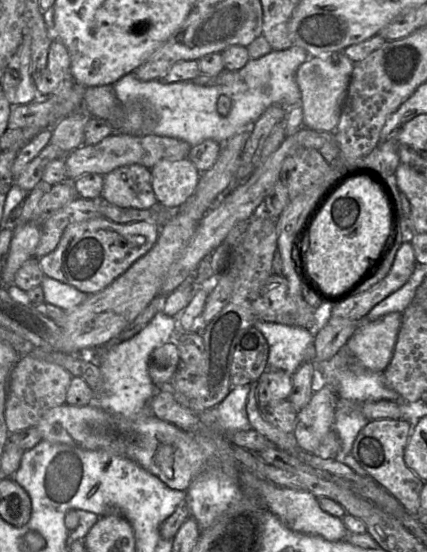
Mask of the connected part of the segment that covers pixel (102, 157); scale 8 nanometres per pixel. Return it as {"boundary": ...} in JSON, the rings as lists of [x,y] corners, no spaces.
{"boundary":[[[113,133],[96,145],[83,145],[69,153],[64,159],[67,168],[68,178],[73,182],[86,174],[100,174],[105,176],[116,168],[139,164],[152,169],[161,160],[181,160],[188,158],[191,145],[184,140],[177,138],[147,135],[132,136],[120,133]]]}

